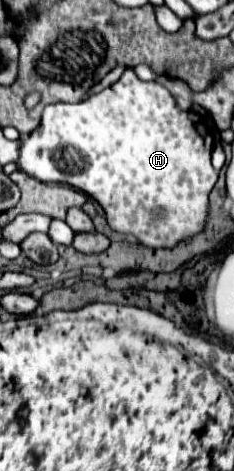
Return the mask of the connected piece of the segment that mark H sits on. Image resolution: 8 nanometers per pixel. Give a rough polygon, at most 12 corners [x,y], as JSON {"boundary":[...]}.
{"boundary":[[127,68],[45,106],[19,166],[115,232],[205,230],[213,136]]}

